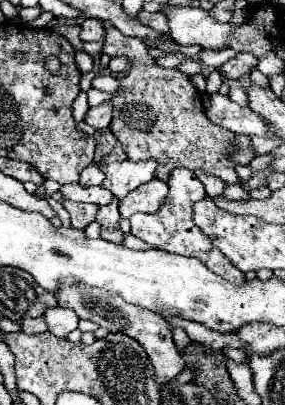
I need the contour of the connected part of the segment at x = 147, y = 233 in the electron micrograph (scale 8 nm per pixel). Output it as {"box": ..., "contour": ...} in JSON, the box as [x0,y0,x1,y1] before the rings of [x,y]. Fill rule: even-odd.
{"box":[130,169,246,285],"contour":[[[174,169],[168,185],[170,185],[170,193],[168,193],[166,201],[162,203],[162,207],[156,213],[152,213],[152,215],[132,215],[130,217],[130,223],[132,223],[130,233],[140,237],[144,243],[148,243],[156,249],[162,249],[162,251],[168,251],[168,253],[178,253],[178,255],[184,255],[184,257],[196,257],[210,271],[220,275],[222,279],[226,279],[234,285],[244,285],[244,281],[246,281],[244,273],[240,269],[236,269],[228,259],[224,259],[220,249],[216,249],[210,243],[208,235],[204,235],[200,229],[196,229],[196,225],[192,221],[192,205],[206,197],[206,191],[204,191],[204,185],[200,183],[200,179],[188,169]]]}

